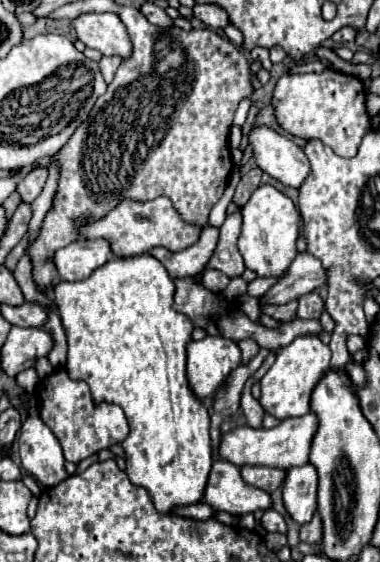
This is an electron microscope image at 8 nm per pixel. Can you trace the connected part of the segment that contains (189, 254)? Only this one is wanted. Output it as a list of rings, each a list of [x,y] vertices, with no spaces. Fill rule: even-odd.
[[[207,225],[197,243],[179,251],[179,253],[171,253],[167,249],[151,249],[149,253],[159,259],[163,263],[163,267],[167,269],[167,273],[171,277],[187,277],[187,275],[199,275],[205,265],[209,263],[215,247],[217,247],[217,241],[219,241],[219,227],[213,227],[213,225]]]

